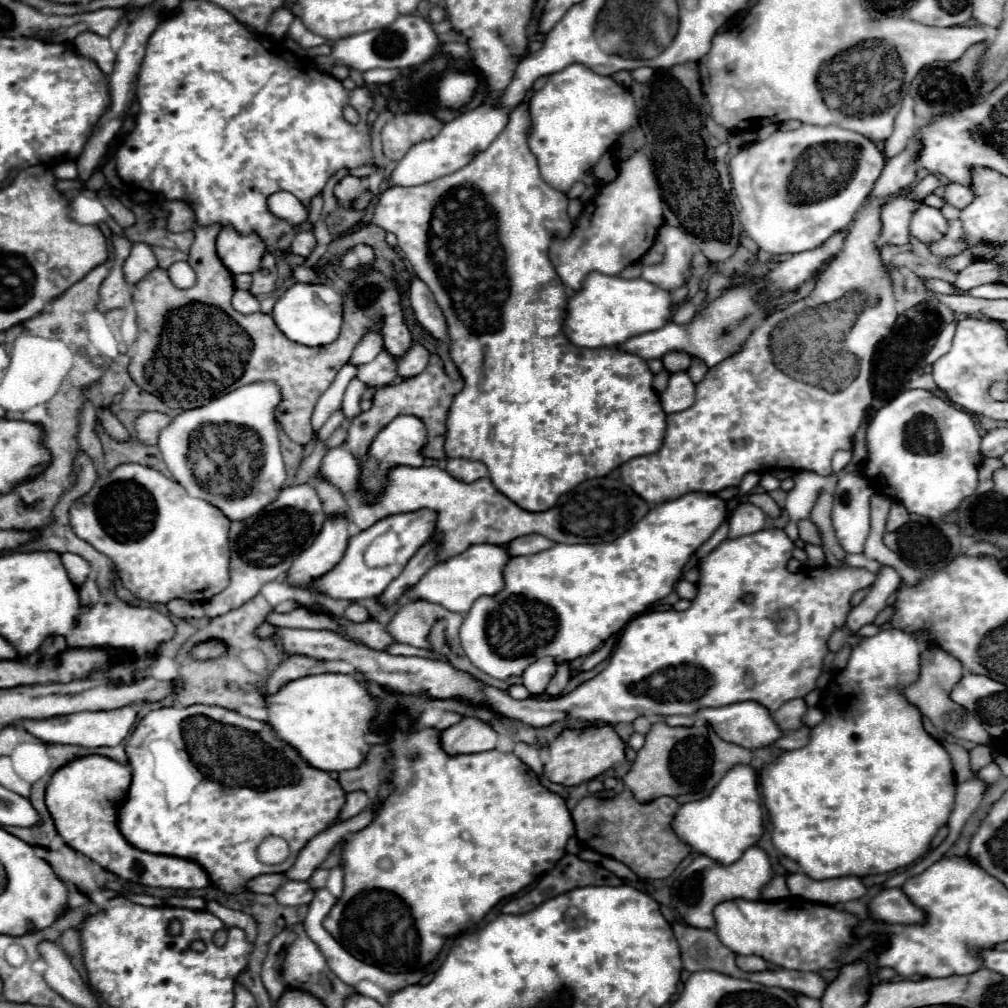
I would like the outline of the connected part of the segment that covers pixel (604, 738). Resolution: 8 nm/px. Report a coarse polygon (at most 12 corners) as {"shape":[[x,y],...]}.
{"shape":[[610,724],[564,730],[544,774],[580,786],[624,762]]}

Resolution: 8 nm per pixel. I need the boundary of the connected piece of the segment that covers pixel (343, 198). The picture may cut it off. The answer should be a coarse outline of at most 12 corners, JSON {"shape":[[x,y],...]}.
{"shape":[[344,176],[334,188],[338,204],[354,210],[354,200],[366,192],[360,178]]}

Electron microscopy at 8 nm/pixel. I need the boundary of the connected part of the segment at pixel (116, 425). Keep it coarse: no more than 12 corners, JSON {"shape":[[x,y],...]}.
{"shape":[[110,410],[98,414],[104,430],[118,442],[128,442],[130,432]]}

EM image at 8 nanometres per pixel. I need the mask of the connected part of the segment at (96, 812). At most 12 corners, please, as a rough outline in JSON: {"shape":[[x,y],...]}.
{"shape":[[62,766],[46,806],[70,848],[130,882],[206,888],[192,860],[142,852],[118,808],[132,768]]}

